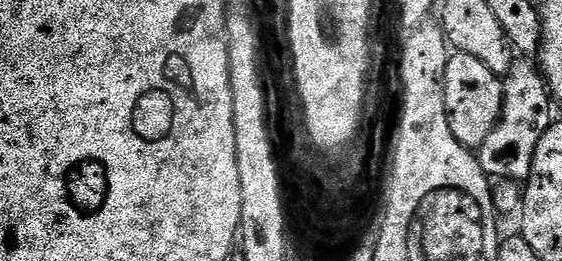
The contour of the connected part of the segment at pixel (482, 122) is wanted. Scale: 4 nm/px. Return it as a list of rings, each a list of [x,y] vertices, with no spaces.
[[[451,53],[444,72],[444,104],[452,136],[465,146],[480,147],[502,117],[502,78],[480,64],[476,56]]]

